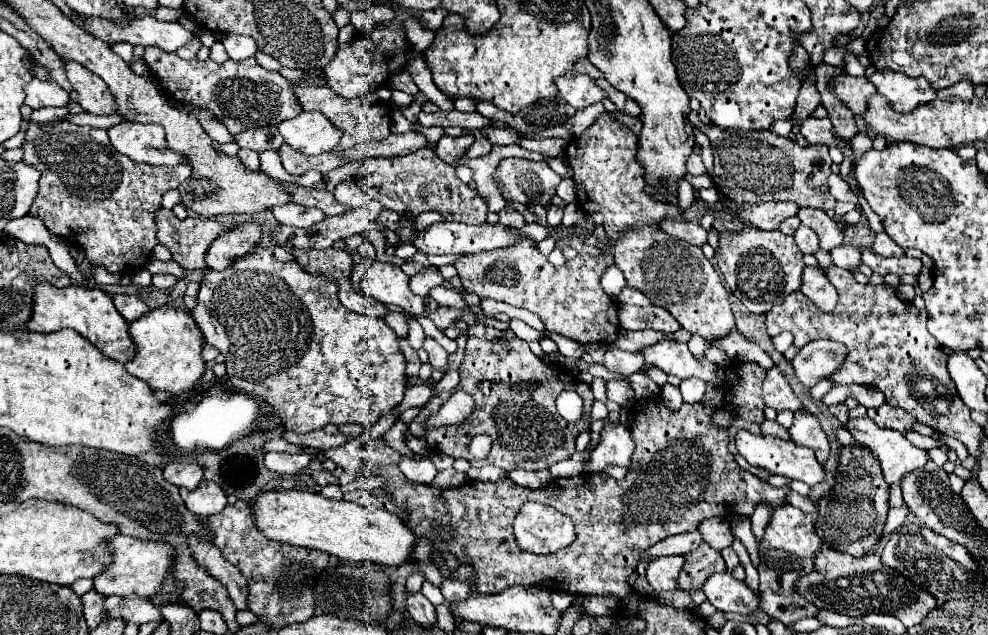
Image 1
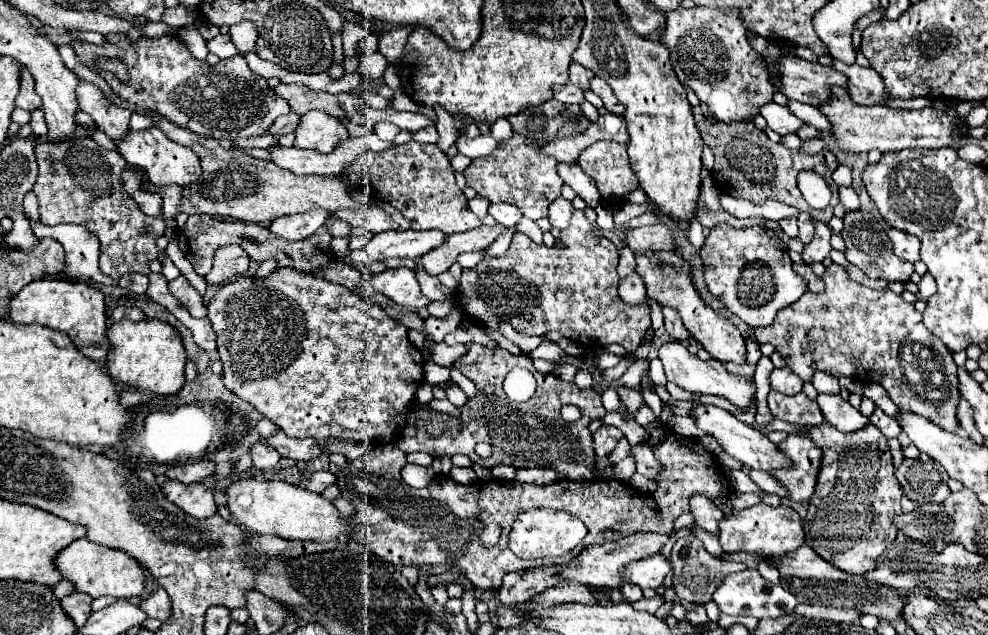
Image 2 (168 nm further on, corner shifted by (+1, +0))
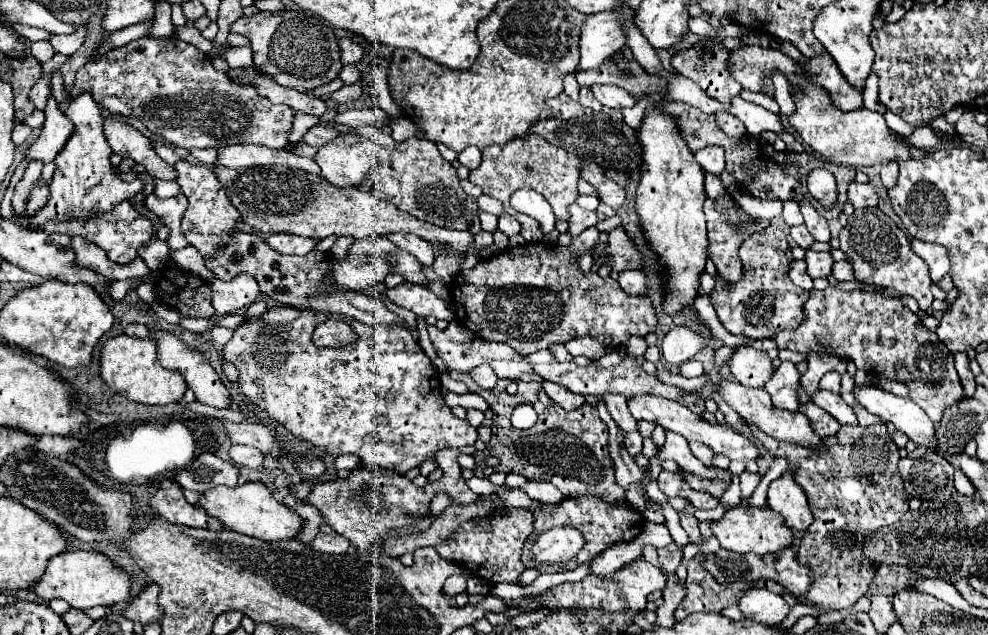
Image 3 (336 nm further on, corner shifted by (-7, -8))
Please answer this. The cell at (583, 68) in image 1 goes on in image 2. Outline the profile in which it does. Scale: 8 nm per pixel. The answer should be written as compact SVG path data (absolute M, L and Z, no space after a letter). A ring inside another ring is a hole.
M572 63L572 65L570 65L570 81L572 81L574 85L584 87L584 91L586 91L586 89L588 89L590 79L594 79L594 73L592 73L590 69L580 67L578 63Z

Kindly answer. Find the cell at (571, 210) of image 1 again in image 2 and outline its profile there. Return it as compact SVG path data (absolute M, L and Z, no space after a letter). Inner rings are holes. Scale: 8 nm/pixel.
M575 210L570 219L568 228L561 231L560 241L566 245L566 249L558 247L544 247L534 243L530 237L516 233L512 237L512 243L508 251L502 257L488 259L478 263L472 269L462 271L460 279L460 297L462 297L462 309L466 315L480 319L482 325L490 329L498 329L498 321L510 323L516 331L522 331L526 335L544 335L548 331L560 331L566 339L586 345L586 347L608 347L612 343L626 345L626 351L632 353L638 349L638 345L644 341L646 331L650 329L650 307L648 305L626 305L618 297L618 249L612 241L602 239L596 241L590 237L588 243L588 231L592 231L592 225L586 221L581 210Z

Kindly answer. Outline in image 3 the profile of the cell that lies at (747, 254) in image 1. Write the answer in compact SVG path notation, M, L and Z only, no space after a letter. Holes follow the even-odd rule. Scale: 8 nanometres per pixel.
M770 225L744 239L740 245L740 259L744 263L742 281L734 283L732 291L726 291L722 287L726 281L718 277L716 291L710 295L720 323L732 335L742 335L748 339L772 339L778 335L778 331L794 329L804 321L806 299L800 299L802 289L788 279L790 257L792 253L788 237L776 225Z

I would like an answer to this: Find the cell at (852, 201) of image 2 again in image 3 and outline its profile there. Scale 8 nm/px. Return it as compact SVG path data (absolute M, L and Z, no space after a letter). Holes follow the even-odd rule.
M856 183L848 185L848 199L854 207L874 207L878 205L878 193L870 183Z

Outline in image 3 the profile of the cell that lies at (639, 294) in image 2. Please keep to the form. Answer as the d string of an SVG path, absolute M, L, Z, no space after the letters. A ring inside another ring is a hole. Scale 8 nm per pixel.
M624 271L618 275L618 283L630 295L644 295L646 291L646 275L642 271Z

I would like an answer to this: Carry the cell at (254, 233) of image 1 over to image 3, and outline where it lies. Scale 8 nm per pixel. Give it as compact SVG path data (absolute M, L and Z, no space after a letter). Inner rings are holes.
M242 275L238 279L232 279L230 283L212 281L210 287L216 315L228 315L238 309L250 307L260 295L258 285L254 283L254 279L250 279L250 275Z

